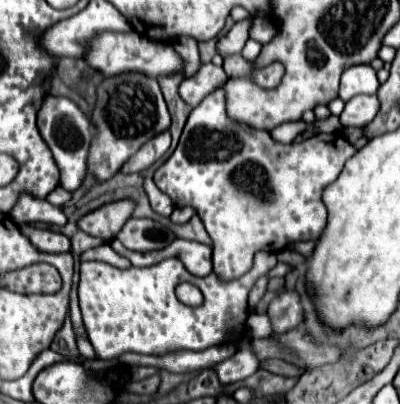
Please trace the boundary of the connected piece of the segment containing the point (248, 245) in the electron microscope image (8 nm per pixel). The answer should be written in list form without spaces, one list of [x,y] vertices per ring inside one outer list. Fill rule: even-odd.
[[[216,89],[192,109],[176,151],[156,169],[154,183],[160,191],[172,197],[176,207],[194,207],[198,211],[214,243],[214,273],[220,281],[232,281],[252,269],[256,251],[268,247],[274,247],[276,251],[296,241],[316,241],[322,235],[326,227],[322,191],[338,179],[344,163],[354,153],[354,145],[336,133],[314,135],[298,145],[282,145],[274,141],[268,131],[256,131],[244,123],[228,119],[224,113],[224,91]]]

